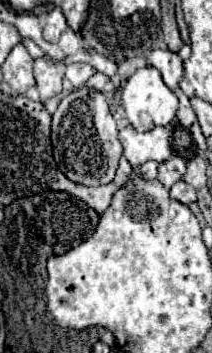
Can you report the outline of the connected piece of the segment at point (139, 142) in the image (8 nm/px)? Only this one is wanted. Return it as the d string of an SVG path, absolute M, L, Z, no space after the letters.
M173 121L169 126L156 126L150 132L138 132L132 126L122 128L118 140L124 146L124 156L132 166L140 166L148 160L170 160L174 156L174 150L170 146L173 128Z

